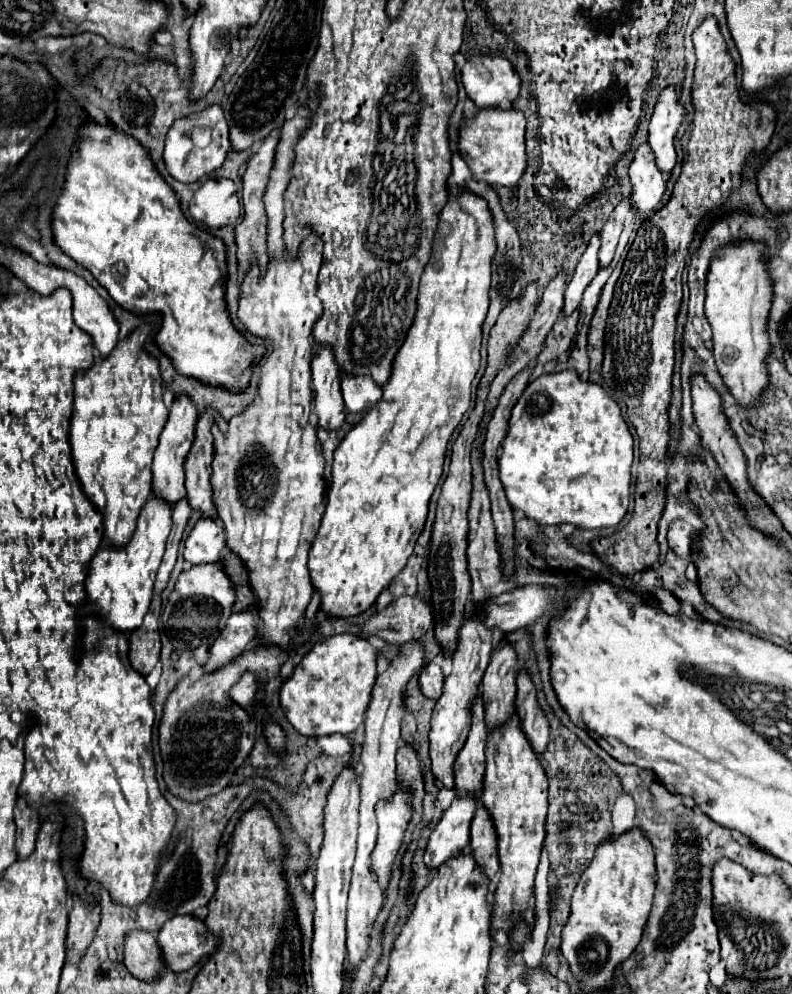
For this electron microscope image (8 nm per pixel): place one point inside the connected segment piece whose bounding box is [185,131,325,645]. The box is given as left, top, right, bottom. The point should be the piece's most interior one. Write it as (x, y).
(268, 487)

